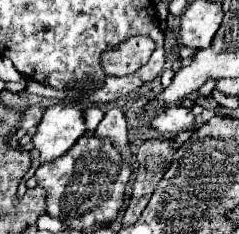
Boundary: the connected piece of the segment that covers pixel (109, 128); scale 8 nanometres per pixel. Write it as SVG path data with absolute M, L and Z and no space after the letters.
M118 107L108 109L98 128L94 130L96 138L108 138L116 146L116 150L122 154L124 162L128 162L132 168L136 168L136 160L130 152L128 136L126 136L126 119L122 110Z

